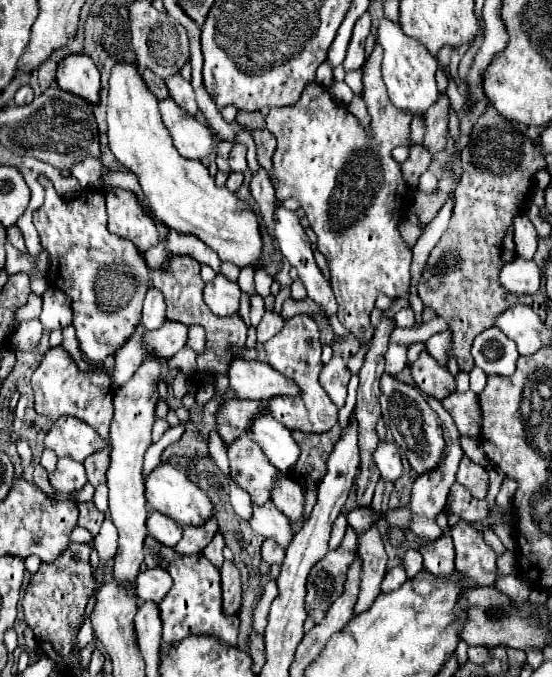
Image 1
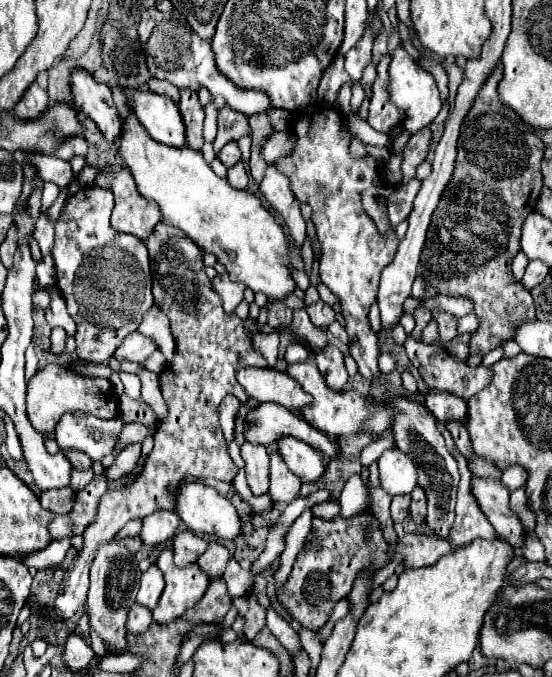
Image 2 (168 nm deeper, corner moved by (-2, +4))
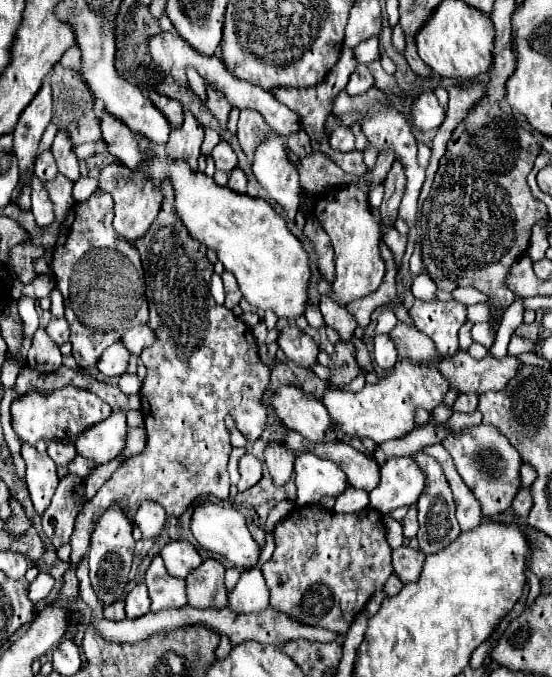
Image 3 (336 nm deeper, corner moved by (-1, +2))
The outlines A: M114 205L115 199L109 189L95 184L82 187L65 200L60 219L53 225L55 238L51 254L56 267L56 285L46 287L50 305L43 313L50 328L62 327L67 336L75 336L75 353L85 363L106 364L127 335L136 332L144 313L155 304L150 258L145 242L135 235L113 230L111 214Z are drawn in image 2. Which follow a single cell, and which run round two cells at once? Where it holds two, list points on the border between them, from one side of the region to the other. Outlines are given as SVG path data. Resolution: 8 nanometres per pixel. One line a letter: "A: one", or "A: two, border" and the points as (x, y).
A: two, border (55, 286), (65, 300), (67, 313), (75, 322), (75, 335)

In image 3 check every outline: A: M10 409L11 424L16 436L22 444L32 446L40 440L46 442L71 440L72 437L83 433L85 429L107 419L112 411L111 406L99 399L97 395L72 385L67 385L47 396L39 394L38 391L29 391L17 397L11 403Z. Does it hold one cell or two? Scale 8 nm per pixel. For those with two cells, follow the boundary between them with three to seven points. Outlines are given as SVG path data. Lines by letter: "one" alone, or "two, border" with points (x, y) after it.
A: one

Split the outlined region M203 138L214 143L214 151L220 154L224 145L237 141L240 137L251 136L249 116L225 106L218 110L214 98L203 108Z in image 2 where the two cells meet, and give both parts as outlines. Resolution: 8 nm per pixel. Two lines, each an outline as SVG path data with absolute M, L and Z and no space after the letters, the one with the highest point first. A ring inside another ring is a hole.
M213 97L203 110L205 113L203 121L203 138L205 141L213 142L217 135L219 111Z
M225 106L218 111L218 129L215 137L214 151L220 154L224 145L237 141L240 137L251 136L249 116Z

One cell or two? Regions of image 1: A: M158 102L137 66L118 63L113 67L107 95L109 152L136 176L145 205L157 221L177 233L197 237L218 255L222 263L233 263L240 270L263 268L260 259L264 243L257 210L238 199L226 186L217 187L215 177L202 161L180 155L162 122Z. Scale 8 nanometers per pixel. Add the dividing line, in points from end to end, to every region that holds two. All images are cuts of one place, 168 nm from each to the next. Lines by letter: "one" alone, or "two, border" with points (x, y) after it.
A: one

